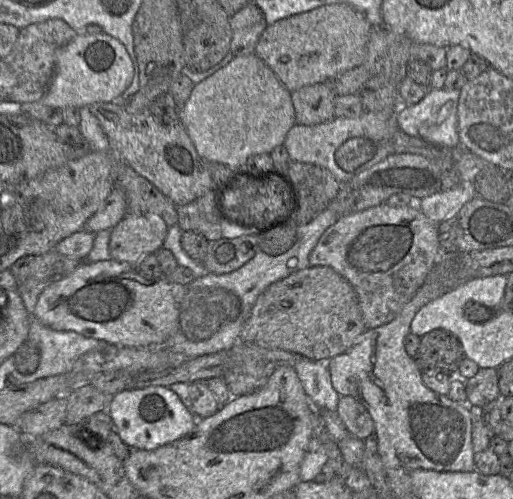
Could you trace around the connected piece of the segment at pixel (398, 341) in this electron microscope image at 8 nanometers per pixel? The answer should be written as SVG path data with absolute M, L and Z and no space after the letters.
M441 253L414 297L391 322L366 329L346 352L329 360L334 390L360 402L372 417L377 436L377 454L391 468L439 472L475 470L472 421L467 403L432 391L423 383L421 370L405 351L404 341L416 313L427 303L466 282L468 276L461 254Z

